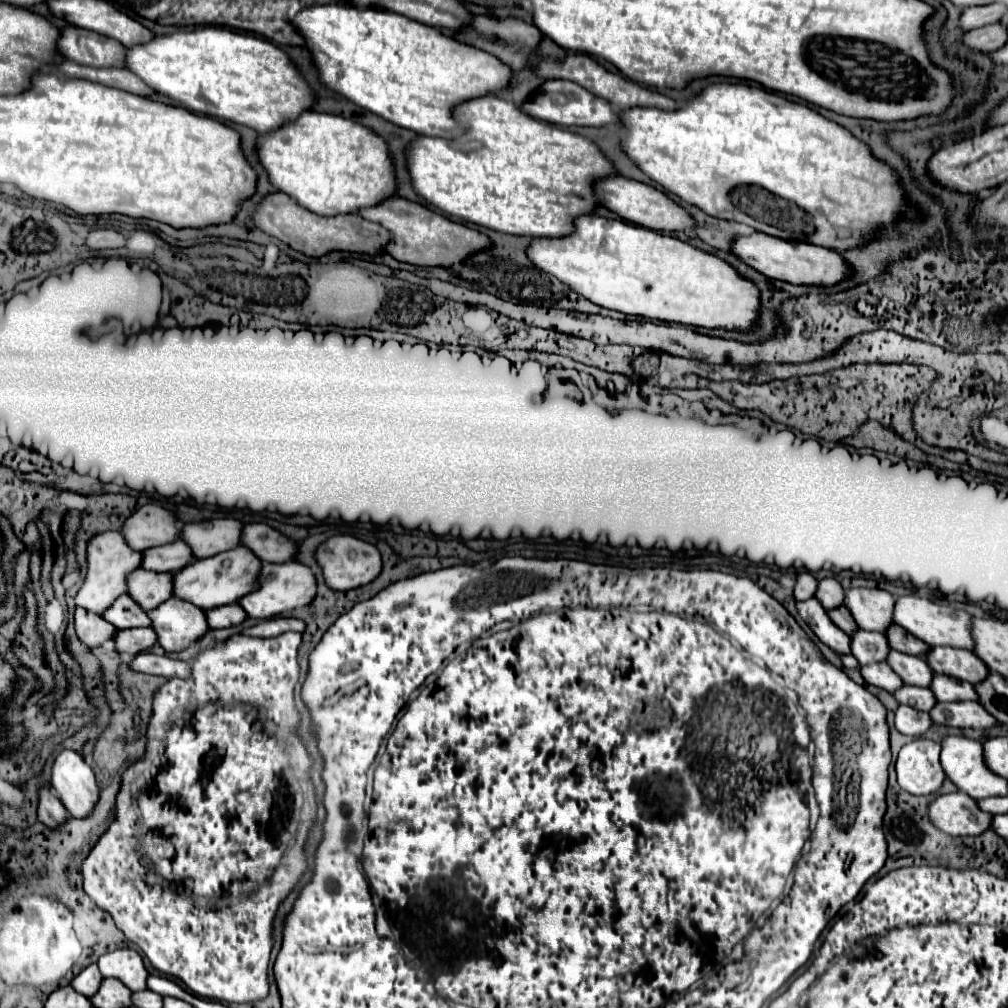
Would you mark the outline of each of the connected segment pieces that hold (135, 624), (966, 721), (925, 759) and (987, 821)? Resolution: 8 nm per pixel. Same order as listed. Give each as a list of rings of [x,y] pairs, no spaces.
[[[129,596],[117,598],[115,604],[103,614],[103,618],[107,622],[111,622],[113,626],[117,626],[119,630],[151,626],[147,612],[137,602],[133,602],[133,598],[129,598]]]
[[[939,702],[931,712],[935,724],[953,728],[993,728],[997,720],[979,702]]]
[[[915,738],[905,744],[897,758],[899,786],[917,796],[935,794],[947,778],[939,764],[939,754],[941,744],[927,738]]]
[[[965,792],[939,796],[929,806],[931,822],[951,836],[977,836],[991,828],[993,816],[979,810],[977,802]]]

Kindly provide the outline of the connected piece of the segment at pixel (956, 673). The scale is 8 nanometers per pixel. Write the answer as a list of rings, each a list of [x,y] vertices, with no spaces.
[[[937,646],[927,652],[925,660],[933,668],[933,672],[965,680],[969,684],[983,682],[989,676],[989,668],[985,666],[985,662],[969,650]]]

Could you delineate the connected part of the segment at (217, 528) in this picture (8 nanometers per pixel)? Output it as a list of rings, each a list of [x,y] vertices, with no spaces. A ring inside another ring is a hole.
[[[235,518],[193,522],[181,528],[181,538],[191,546],[195,558],[209,558],[241,544],[243,524]]]

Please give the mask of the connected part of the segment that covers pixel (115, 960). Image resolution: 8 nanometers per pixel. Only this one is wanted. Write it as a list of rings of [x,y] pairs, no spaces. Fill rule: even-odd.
[[[121,948],[121,950],[109,952],[109,954],[101,956],[97,964],[105,978],[117,978],[133,992],[147,988],[149,972],[143,966],[143,958],[131,948]]]

